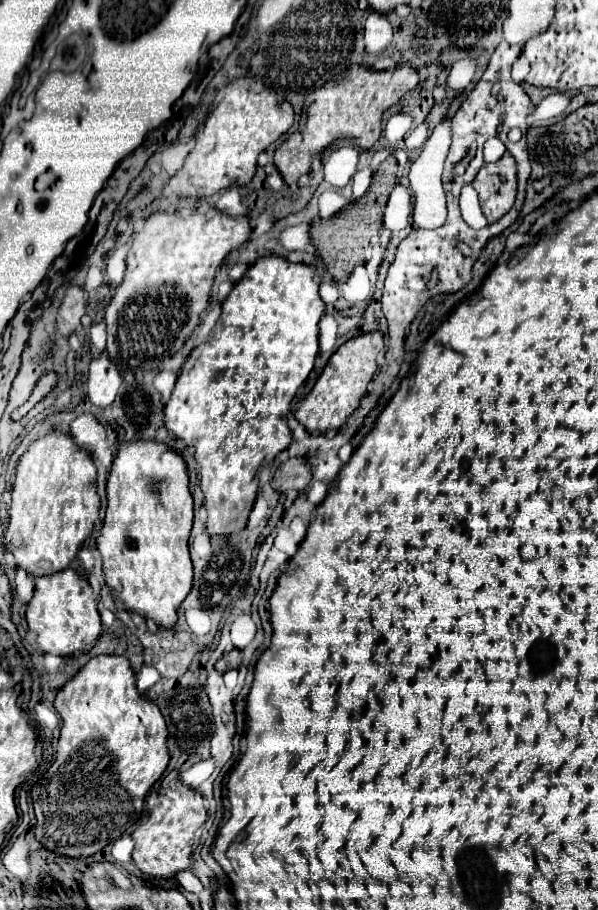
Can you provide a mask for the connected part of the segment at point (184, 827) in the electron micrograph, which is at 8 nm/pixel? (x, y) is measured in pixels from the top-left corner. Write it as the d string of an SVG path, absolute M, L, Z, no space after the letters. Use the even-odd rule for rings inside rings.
M170 772L160 784L160 806L154 808L144 824L140 824L132 838L136 842L132 860L134 864L154 878L172 878L180 870L188 870L192 866L192 846L196 840L196 830L206 822L208 810L202 802L202 794L198 790L182 784L178 772Z

